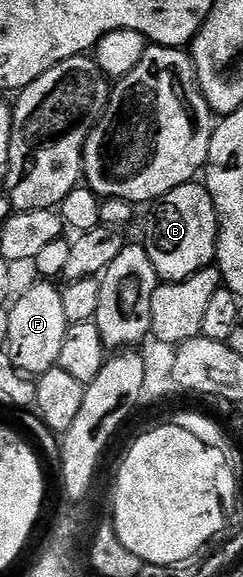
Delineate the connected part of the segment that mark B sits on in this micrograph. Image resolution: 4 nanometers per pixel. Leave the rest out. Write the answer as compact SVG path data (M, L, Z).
M206 184L178 185L159 198L154 209L151 234L145 240L145 248L149 259L153 259L160 282L189 279L189 275L208 268L216 260L219 251L219 212Z

